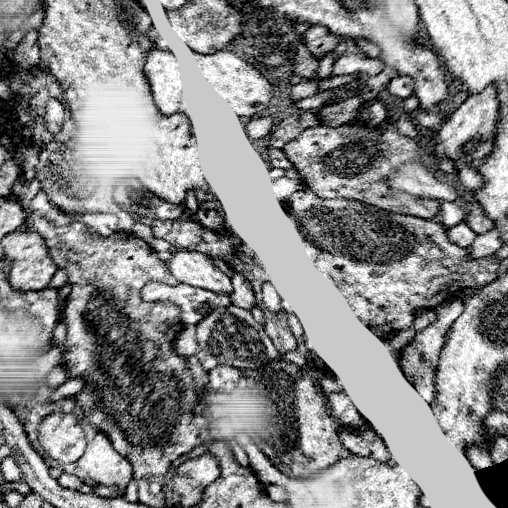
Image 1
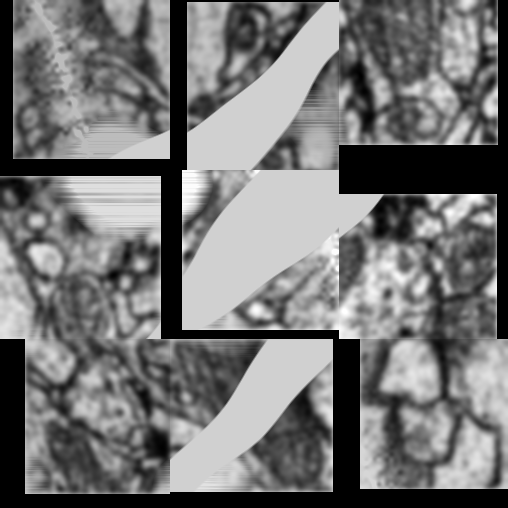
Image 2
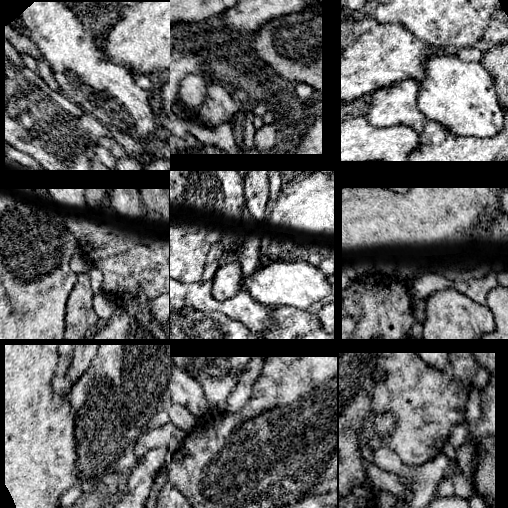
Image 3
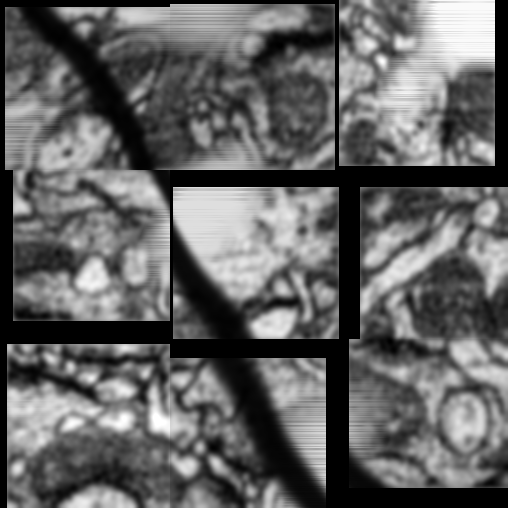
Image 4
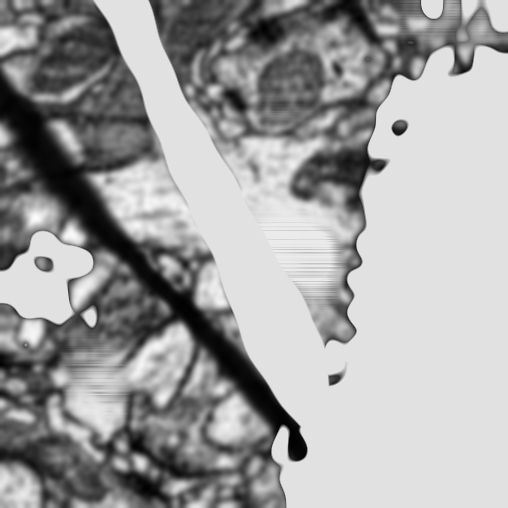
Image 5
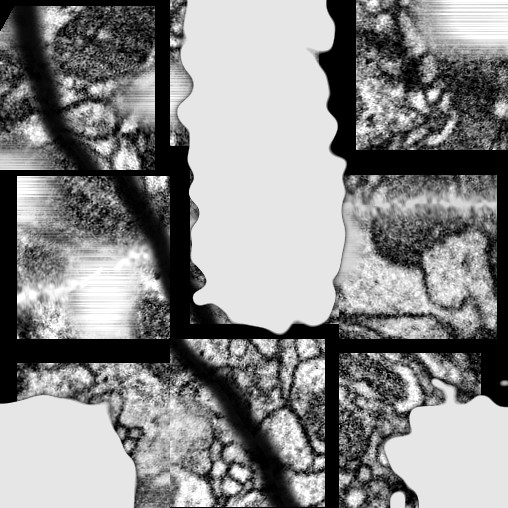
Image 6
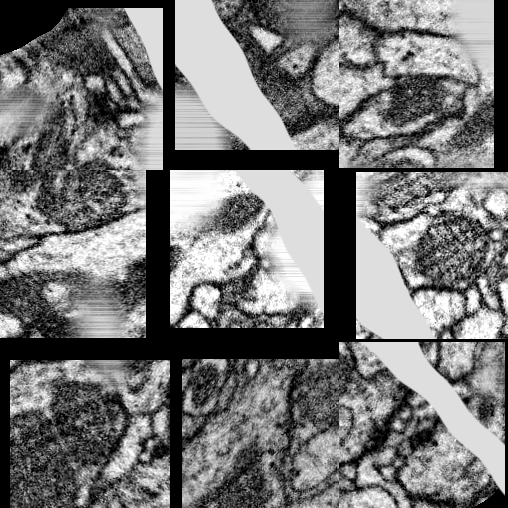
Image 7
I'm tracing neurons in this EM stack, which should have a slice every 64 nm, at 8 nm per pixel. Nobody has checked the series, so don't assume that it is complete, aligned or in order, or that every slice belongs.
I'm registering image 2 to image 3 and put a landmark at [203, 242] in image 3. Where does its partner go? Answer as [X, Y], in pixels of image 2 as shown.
[376, 249]

